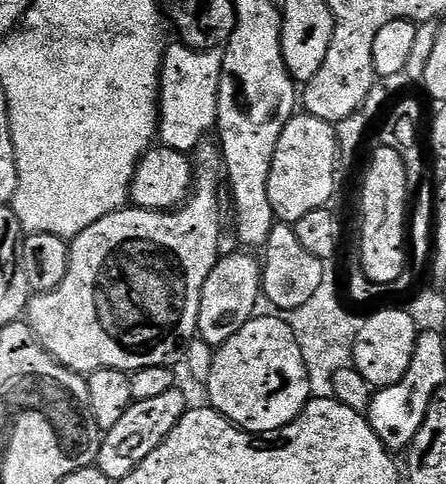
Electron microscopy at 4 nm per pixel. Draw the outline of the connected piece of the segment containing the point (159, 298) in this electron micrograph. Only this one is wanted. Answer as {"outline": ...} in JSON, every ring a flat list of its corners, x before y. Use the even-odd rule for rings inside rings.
{"outline":[[210,141,203,142,196,152,196,186,190,198,181,207,173,211,148,211,145,207,130,205,121,211,114,211,108,217,100,217,100,221,88,225,88,229,84,229,80,234,74,236,69,244,70,264,64,281,60,281,60,285,55,291,35,294,31,298,28,308,28,322,34,331,34,336,42,342,42,348,49,355,54,356,57,363,64,364,69,371,79,373,89,373,100,369,116,369,133,373,149,367,174,367,185,360,186,349,189,347,191,339,198,334,197,317,200,315,204,283,220,258,218,246,222,243,222,211,218,208,218,175,220,179,223,167,221,150,215,144,213,147]]}

